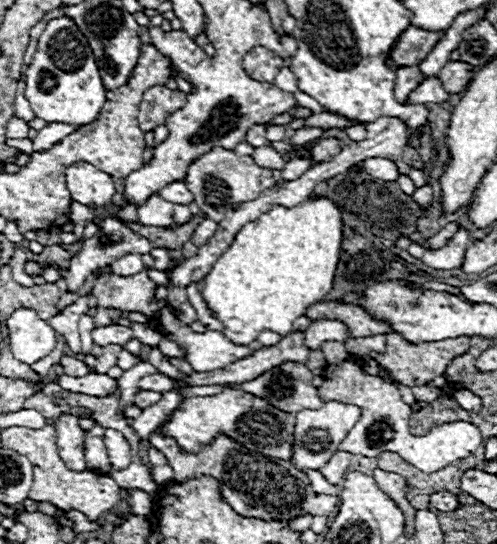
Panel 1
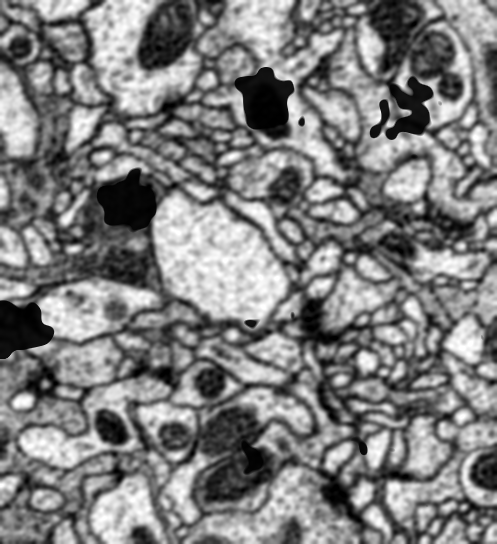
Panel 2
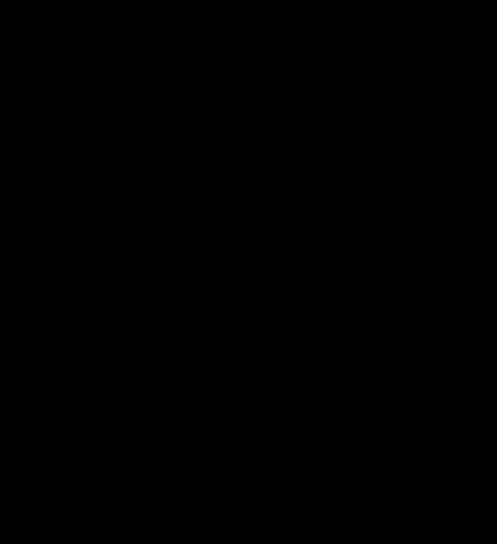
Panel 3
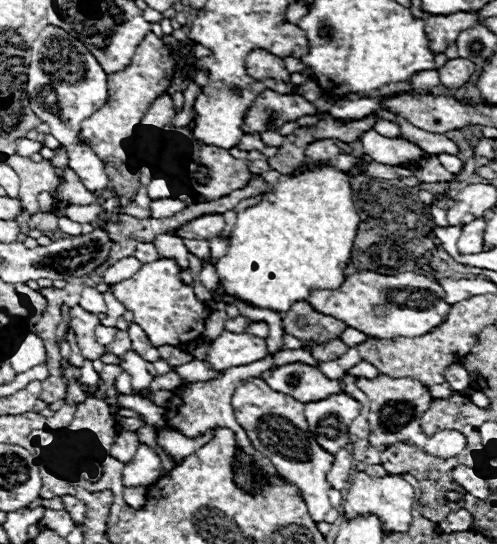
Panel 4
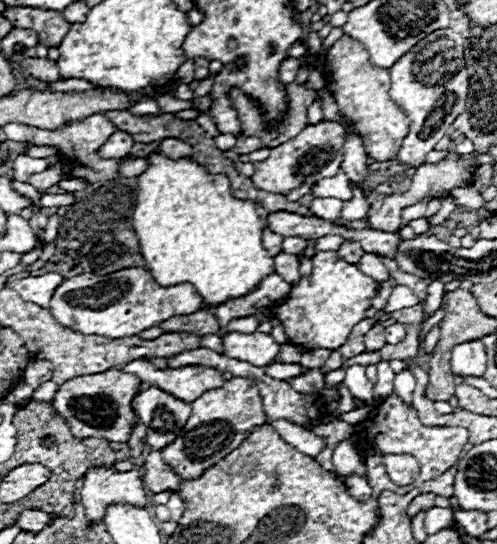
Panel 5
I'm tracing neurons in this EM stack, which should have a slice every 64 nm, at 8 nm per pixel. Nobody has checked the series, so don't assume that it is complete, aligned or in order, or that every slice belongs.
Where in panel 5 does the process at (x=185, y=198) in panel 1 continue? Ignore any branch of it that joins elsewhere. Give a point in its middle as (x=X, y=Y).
(x=337, y=187)

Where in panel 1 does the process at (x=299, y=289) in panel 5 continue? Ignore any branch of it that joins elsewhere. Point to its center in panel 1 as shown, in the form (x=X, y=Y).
(x=136, y=293)

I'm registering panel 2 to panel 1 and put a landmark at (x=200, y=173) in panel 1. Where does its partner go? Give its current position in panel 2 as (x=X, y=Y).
(x=296, y=173)

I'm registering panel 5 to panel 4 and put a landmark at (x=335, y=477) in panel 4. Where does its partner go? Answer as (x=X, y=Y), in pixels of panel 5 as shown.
(x=161, y=477)

